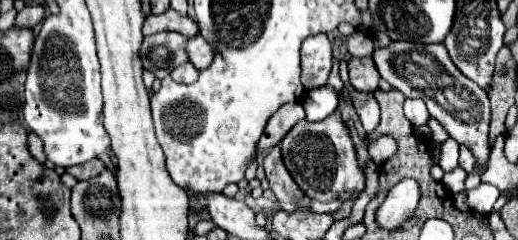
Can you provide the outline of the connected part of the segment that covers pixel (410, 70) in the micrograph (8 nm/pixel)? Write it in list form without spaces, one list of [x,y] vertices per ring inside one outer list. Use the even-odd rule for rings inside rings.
[[[392,42],[390,48],[378,48],[374,52],[374,62],[380,76],[394,88],[400,90],[406,98],[422,98],[428,106],[430,116],[434,116],[442,128],[458,144],[470,148],[476,158],[474,170],[466,178],[466,190],[480,184],[480,172],[490,156],[488,126],[490,126],[490,100],[484,90],[478,88],[472,80],[462,76],[460,70],[452,66],[452,60],[444,44],[418,44],[418,42]],[[440,64],[446,64],[440,68]]]

